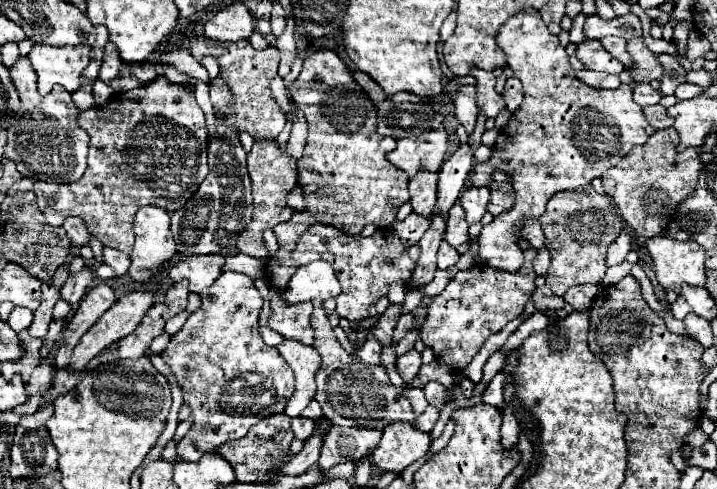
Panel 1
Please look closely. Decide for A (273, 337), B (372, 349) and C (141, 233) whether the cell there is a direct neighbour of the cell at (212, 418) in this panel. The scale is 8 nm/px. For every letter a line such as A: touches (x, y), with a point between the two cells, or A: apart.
A: touches (263, 339)
B: apart
C: apart

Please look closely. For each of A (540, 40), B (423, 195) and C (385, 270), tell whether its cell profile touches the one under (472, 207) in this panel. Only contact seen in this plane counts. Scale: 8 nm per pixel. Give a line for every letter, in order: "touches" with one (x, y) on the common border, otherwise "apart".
A: touches (478, 185)
B: apart
C: apart

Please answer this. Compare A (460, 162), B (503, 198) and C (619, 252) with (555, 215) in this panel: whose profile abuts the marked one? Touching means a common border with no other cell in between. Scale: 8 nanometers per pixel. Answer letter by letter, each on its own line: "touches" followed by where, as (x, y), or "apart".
A: apart
B: apart
C: touches (610, 245)

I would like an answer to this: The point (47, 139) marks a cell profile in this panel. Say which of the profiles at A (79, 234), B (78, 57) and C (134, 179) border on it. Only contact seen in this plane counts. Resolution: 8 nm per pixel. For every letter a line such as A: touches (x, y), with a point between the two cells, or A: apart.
A: apart
B: touches (36, 77)
C: touches (87, 156)

